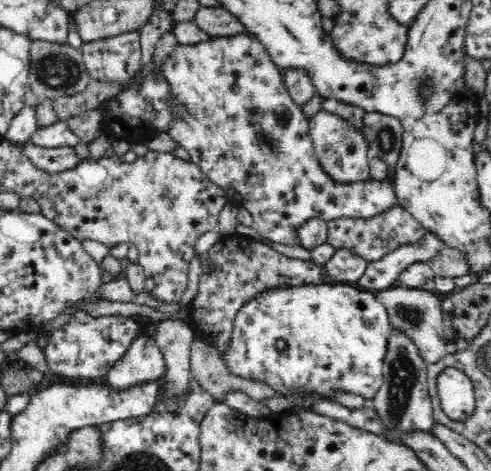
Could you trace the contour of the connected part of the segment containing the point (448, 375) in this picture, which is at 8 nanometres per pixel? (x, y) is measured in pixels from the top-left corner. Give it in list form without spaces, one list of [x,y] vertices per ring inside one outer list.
[[[448,368],[437,380],[437,394],[443,412],[454,421],[464,421],[474,411],[474,388],[458,369]]]

